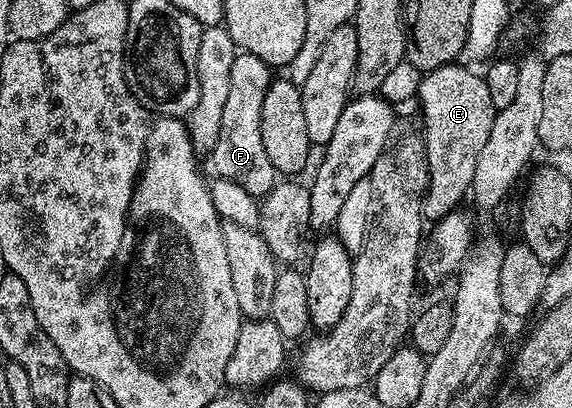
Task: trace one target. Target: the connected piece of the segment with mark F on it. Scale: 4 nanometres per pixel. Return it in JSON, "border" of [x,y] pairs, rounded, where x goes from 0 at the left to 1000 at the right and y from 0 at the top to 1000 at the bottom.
{"border":[[[418,127],[406,154],[406,203],[399,213],[399,255],[392,260],[392,301],[388,336],[378,350],[371,377],[374,424],[392,439],[406,439],[406,449],[420,449],[427,468],[442,483],[458,488],[476,471],[483,451],[483,419],[476,400],[469,400],[469,377],[462,373],[462,341],[455,341],[455,272],[462,272],[462,223],[469,223],[476,196],[474,162],[462,154],[462,145],[448,145],[448,135]]]}

